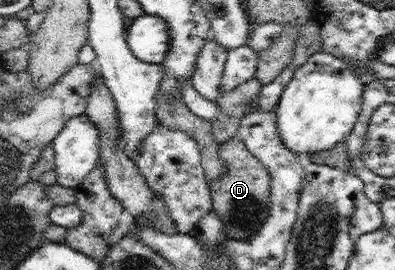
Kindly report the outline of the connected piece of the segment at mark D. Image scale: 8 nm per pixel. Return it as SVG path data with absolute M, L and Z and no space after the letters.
M237 135L219 145L218 155L225 163L225 172L209 184L212 210L223 222L227 237L241 241L251 239L270 215L269 171Z

